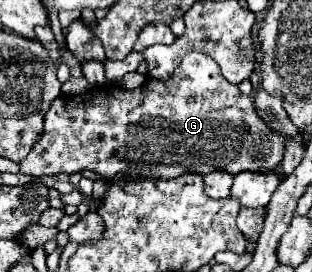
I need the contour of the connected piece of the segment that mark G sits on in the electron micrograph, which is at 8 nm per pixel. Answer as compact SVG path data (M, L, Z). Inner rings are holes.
M194 52L182 60L178 72L174 72L166 82L148 78L136 90L126 90L118 84L102 84L86 94L58 96L46 112L40 140L20 162L20 172L40 178L94 170L104 180L114 180L116 176L128 176L132 180L172 180L182 174L204 176L216 170L224 170L232 176L244 170L270 172L280 166L288 140L292 138L274 132L262 116L258 116L250 96L244 96L238 86L230 84L210 56Z

